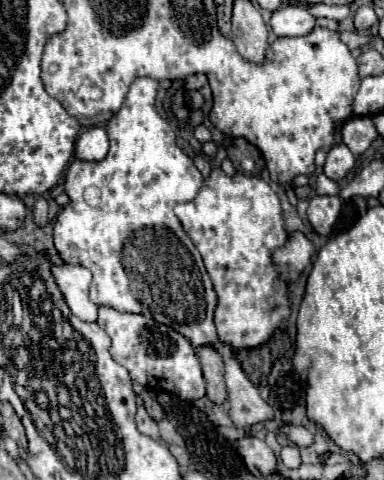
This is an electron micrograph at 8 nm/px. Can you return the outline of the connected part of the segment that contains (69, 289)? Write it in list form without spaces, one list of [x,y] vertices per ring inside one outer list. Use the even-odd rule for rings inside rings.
[[[52,266],[52,274],[60,286],[60,290],[66,296],[66,302],[72,310],[74,316],[78,316],[80,320],[86,322],[96,322],[98,318],[98,304],[94,304],[88,298],[88,290],[90,290],[90,282],[92,282],[92,272],[84,266]]]

